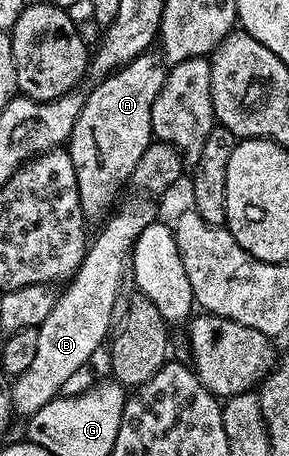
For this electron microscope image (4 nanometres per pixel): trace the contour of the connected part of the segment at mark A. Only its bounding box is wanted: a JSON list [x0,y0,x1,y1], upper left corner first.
[66,50,167,221]

